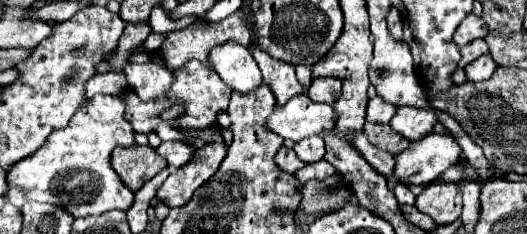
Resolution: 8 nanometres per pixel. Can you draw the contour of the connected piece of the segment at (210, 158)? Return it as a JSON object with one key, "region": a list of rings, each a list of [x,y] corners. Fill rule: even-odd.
{"region":[[[208,127],[204,131],[180,131],[180,133],[190,137],[202,137],[212,143],[206,145],[204,149],[196,149],[196,159],[192,159],[194,163],[182,169],[172,169],[170,177],[158,187],[156,199],[168,205],[170,209],[186,205],[192,199],[194,191],[216,173],[226,155],[226,145],[218,127]]]}

